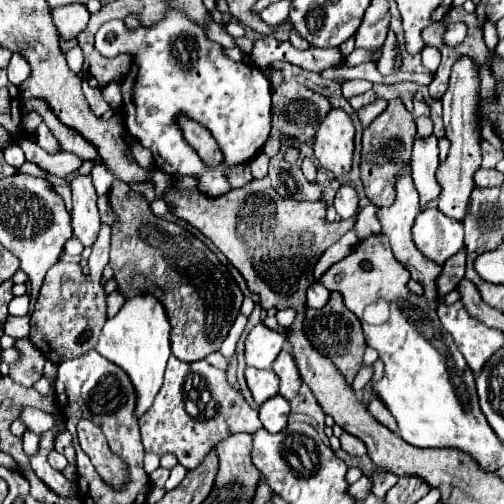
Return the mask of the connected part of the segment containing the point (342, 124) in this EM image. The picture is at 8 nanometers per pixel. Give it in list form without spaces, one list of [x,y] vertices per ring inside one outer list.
[[[332,109],[316,131],[314,155],[320,165],[336,177],[346,175],[352,169],[354,135],[354,123],[342,109]]]

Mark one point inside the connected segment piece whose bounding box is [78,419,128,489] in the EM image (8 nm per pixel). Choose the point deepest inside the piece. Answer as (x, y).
(112, 470)

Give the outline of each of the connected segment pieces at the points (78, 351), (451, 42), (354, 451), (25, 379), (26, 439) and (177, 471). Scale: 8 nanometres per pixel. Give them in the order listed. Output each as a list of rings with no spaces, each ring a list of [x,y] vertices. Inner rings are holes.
[[[58,261],[46,273],[30,319],[30,341],[52,363],[76,359],[96,349],[102,325],[106,323],[106,293],[100,281],[82,273],[80,265]]]
[[[451,24],[444,35],[444,42],[449,46],[455,46],[464,41],[467,30],[460,30],[459,24]]]
[[[346,431],[340,435],[340,443],[342,443],[342,449],[350,455],[366,455],[366,445],[358,437],[354,437]]]
[[[18,339],[16,349],[20,349],[22,353],[22,361],[10,365],[9,376],[20,385],[32,387],[42,378],[42,367],[46,359],[28,339]]]
[[[25,430],[23,436],[23,450],[30,457],[37,453],[39,448],[40,437],[32,431]]]
[[[176,465],[172,471],[170,471],[170,477],[168,477],[168,481],[166,481],[166,485],[164,485],[164,489],[166,491],[170,491],[170,489],[174,489],[182,479],[184,479],[184,475],[186,475],[186,467],[184,465]]]

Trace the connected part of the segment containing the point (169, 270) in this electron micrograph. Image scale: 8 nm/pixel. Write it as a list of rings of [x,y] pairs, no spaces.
[[[116,179],[110,193],[108,193],[110,207],[116,215],[112,227],[112,251],[110,251],[110,267],[114,269],[114,277],[118,281],[118,289],[124,291],[126,283],[130,281],[148,281],[148,291],[154,293],[170,319],[172,325],[172,353],[180,361],[198,361],[204,359],[208,353],[220,349],[222,341],[226,339],[236,315],[240,313],[242,305],[242,291],[228,273],[228,269],[218,261],[218,257],[192,233],[188,233],[182,225],[164,221],[156,217],[150,209],[150,201],[132,191],[128,183]]]

